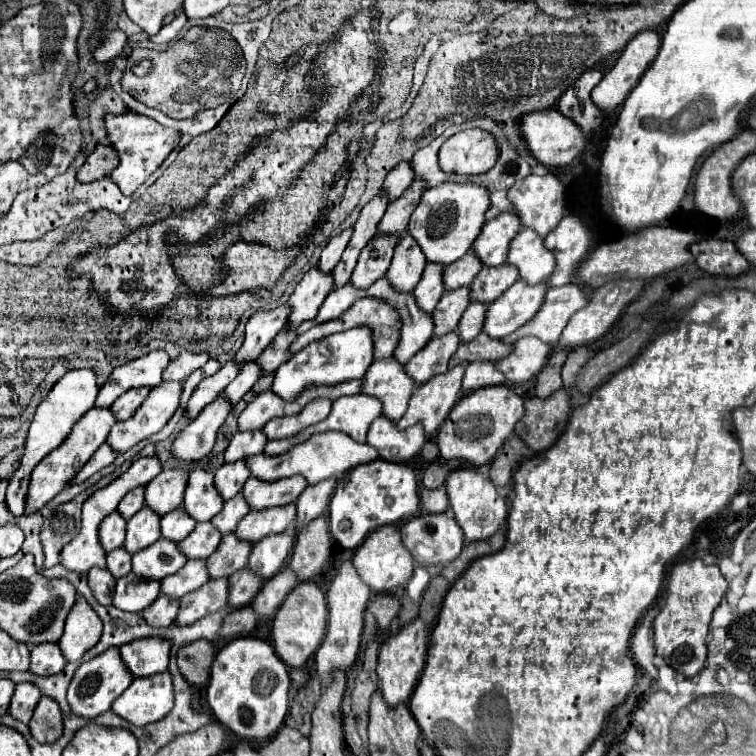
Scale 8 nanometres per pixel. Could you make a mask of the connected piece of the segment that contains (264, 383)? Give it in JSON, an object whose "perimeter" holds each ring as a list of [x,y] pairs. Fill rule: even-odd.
{"perimeter":[[[264,374],[258,382],[256,382],[256,386],[252,386],[252,390],[244,396],[244,400],[252,400],[254,396],[258,396],[260,392],[264,392],[264,390],[270,390],[270,386],[272,386],[272,380],[274,380],[274,374]]]}

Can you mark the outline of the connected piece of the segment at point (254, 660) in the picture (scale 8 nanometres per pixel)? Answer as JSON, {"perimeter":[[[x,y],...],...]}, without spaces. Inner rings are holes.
{"perimeter":[[[252,636],[234,638],[216,656],[210,672],[208,704],[214,718],[244,740],[270,740],[288,714],[290,676],[274,648]]]}

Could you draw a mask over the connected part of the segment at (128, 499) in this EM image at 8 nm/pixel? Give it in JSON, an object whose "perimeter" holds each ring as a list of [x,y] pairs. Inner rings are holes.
{"perimeter":[[[138,486],[138,488],[130,490],[130,492],[122,498],[122,502],[120,502],[120,506],[118,506],[120,514],[124,514],[126,520],[130,520],[130,518],[132,518],[138,510],[142,510],[142,508],[144,508],[144,486]]]}

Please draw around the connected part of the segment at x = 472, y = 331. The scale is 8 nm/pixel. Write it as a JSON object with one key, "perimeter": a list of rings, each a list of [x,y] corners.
{"perimeter":[[[472,302],[468,306],[468,310],[462,314],[462,320],[458,324],[458,334],[460,334],[462,342],[470,342],[472,338],[476,338],[482,332],[486,310],[488,310],[488,306],[482,302]]]}

